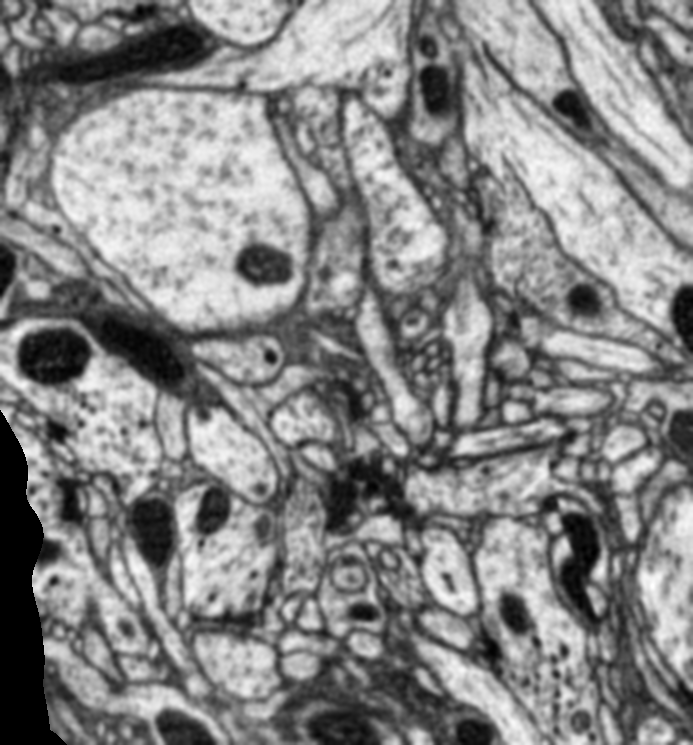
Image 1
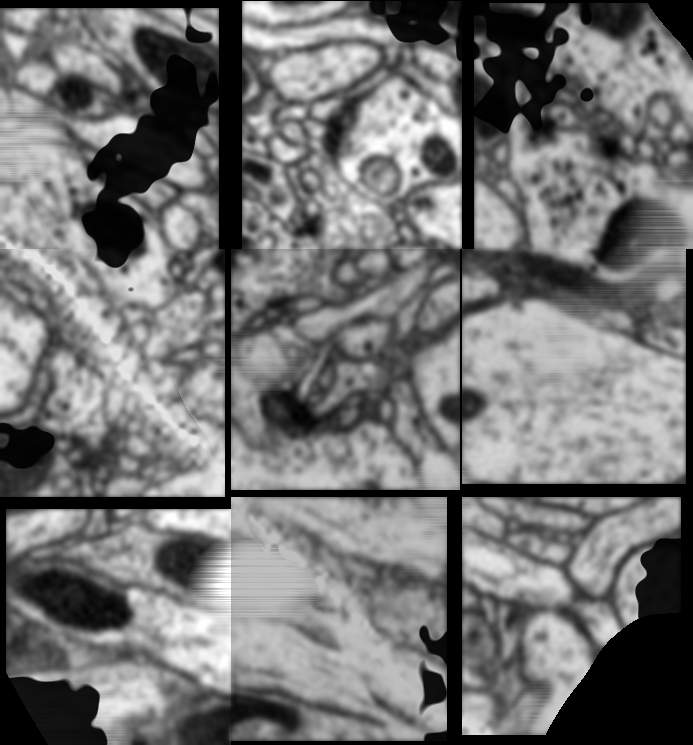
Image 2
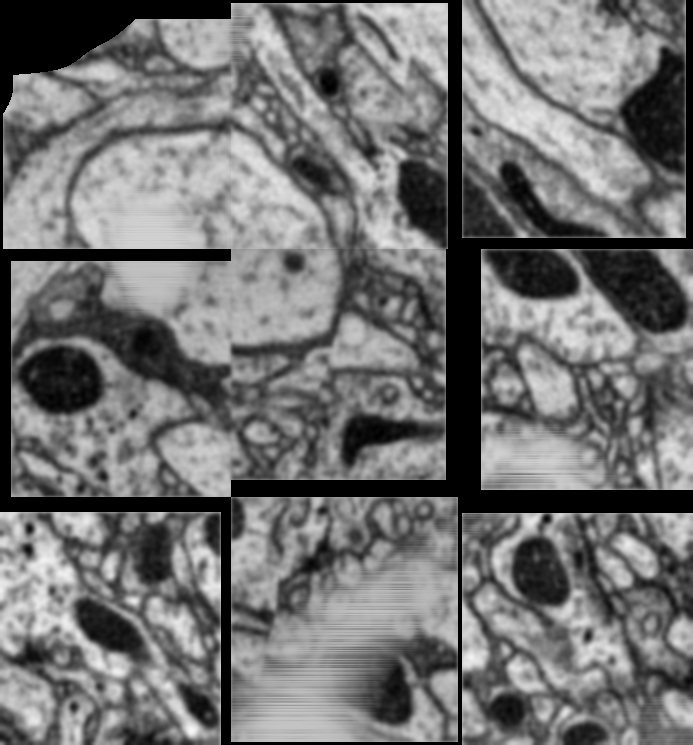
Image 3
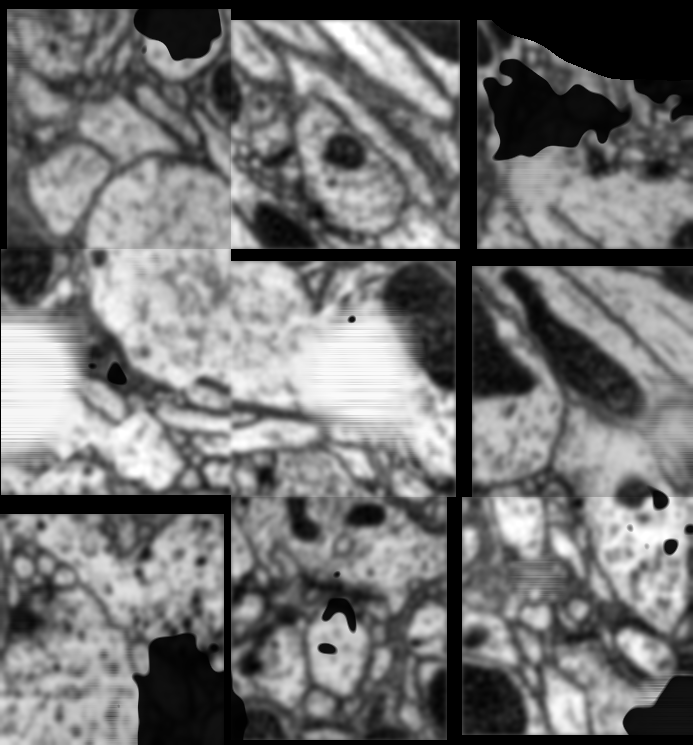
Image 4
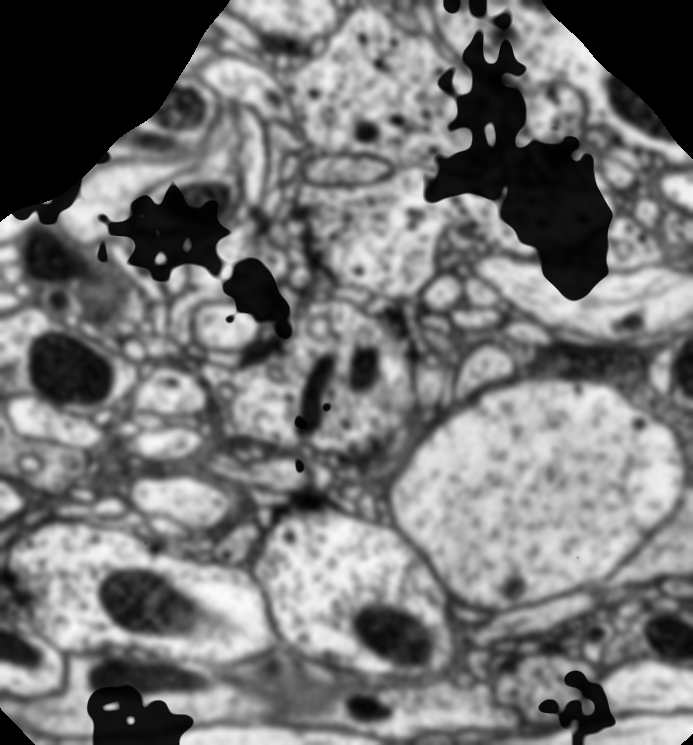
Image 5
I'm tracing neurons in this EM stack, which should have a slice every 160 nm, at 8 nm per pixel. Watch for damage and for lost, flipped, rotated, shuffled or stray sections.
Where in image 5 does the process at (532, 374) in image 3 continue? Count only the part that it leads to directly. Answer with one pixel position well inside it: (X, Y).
(195, 505)

